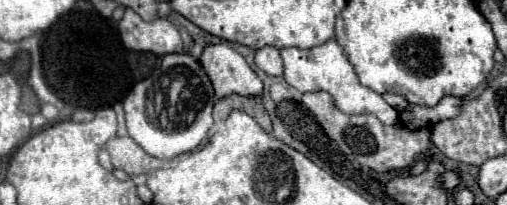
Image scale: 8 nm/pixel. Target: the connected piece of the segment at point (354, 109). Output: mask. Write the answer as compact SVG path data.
M330 39L318 47L312 49L298 49L298 47L286 47L280 51L284 59L284 79L288 85L298 89L300 93L310 93L310 91L326 91L334 97L334 103L342 113L372 113L378 119L382 119L386 125L394 123L398 119L398 111L390 107L382 95L376 91L360 85L354 67L350 65L348 57L344 55L342 47Z

